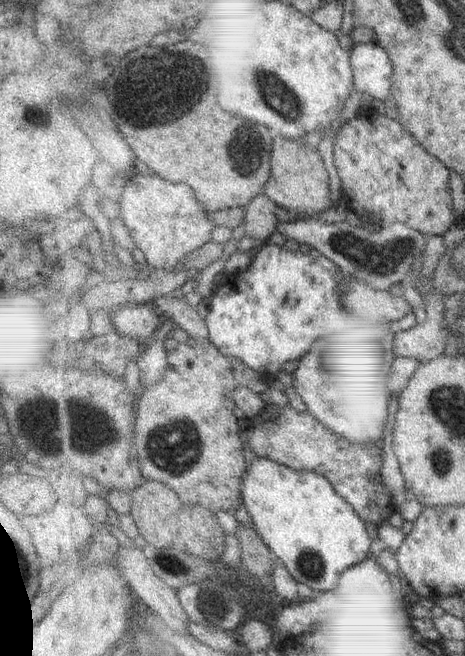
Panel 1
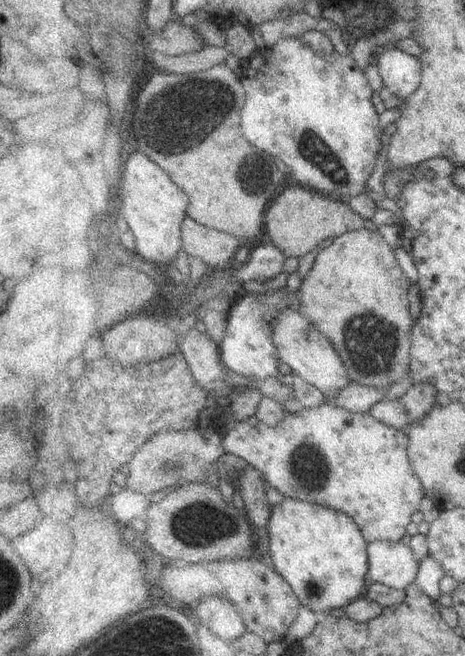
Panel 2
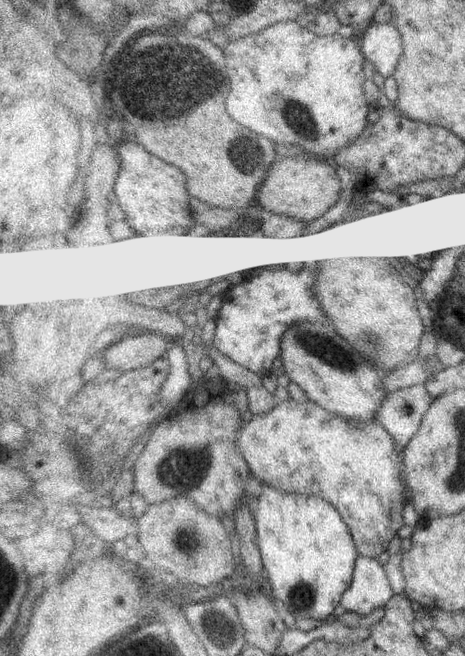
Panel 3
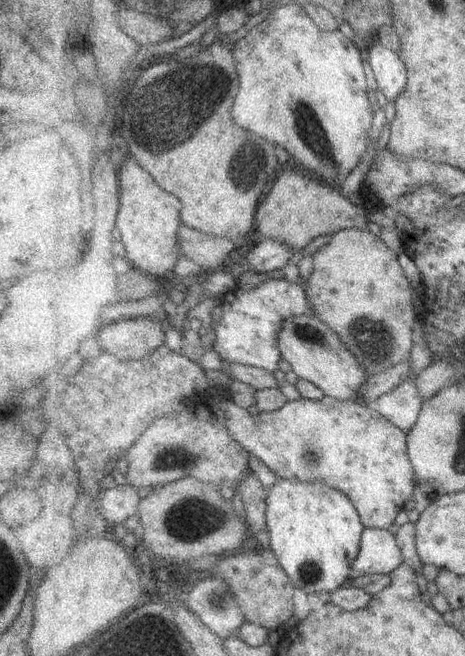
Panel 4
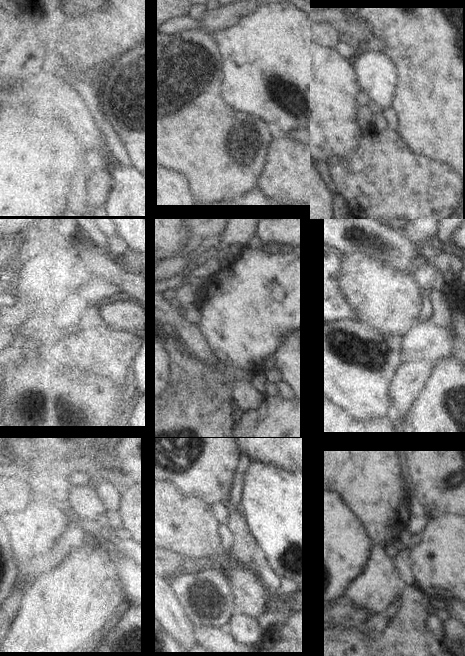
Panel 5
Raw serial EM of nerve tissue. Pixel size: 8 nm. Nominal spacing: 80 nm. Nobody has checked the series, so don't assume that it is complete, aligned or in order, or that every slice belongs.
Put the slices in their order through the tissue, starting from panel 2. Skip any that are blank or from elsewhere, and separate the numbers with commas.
2, 4, 3, 5, 1

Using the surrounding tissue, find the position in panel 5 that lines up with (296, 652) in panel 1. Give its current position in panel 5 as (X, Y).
(278, 643)

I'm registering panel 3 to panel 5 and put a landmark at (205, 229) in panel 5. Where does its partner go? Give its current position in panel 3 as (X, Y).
(214, 213)

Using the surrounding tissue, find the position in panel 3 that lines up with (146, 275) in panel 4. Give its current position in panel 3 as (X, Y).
(154, 293)

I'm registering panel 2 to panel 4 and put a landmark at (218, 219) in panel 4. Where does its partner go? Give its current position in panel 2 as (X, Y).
(225, 213)

